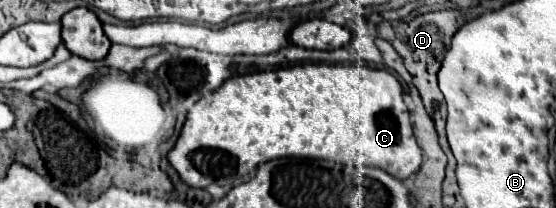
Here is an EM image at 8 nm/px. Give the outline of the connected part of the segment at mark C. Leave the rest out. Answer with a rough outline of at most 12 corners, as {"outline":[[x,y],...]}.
{"outline":[[360,63],[228,79],[168,161],[190,187],[274,157],[420,169],[400,81]]}

